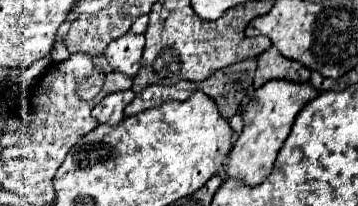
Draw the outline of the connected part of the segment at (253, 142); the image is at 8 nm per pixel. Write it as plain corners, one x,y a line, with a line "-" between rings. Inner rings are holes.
287,80
267,82
265,86
255,90
255,94
251,96
251,100
247,102
247,106
243,110
245,128
229,154
227,176
241,178
249,186
261,184
265,180
265,176
273,170
273,162
277,158
277,152
283,146
283,142
287,140
297,114
317,94
319,94
317,88
313,88
309,82
297,84
297,82
287,82

